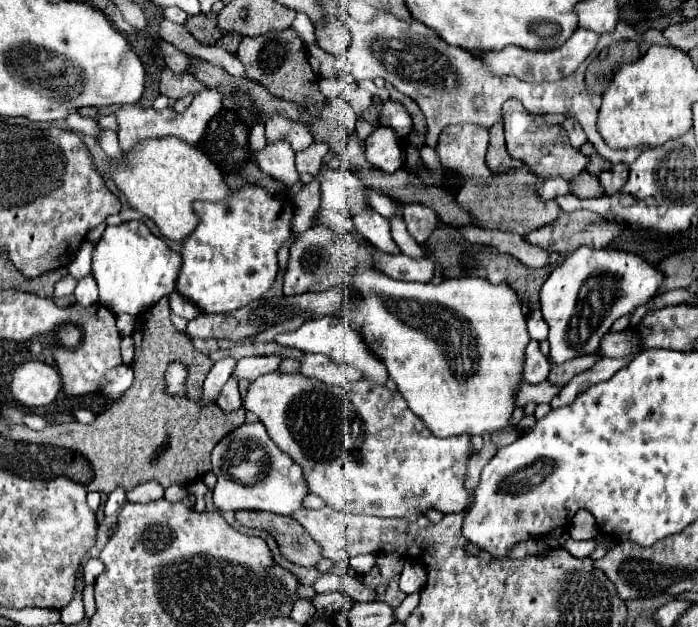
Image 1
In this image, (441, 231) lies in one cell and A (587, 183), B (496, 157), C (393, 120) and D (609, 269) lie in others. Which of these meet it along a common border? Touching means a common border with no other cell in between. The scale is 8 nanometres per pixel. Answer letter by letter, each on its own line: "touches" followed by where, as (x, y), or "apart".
A: apart
B: apart
C: apart
D: touches (541, 288)

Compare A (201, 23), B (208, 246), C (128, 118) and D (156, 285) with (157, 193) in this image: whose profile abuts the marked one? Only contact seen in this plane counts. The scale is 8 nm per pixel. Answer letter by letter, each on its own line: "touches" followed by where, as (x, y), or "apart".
A: apart
B: touches (197, 216)
C: touches (162, 137)
D: touches (163, 237)

